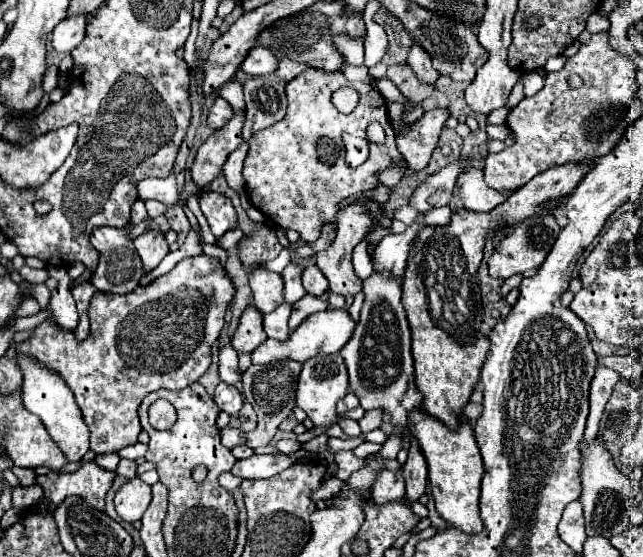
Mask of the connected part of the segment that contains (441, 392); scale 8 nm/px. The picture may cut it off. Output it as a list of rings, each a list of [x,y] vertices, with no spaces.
[[[582,165],[554,167],[536,175],[526,187],[520,187],[488,213],[476,213],[462,207],[452,213],[448,225],[424,227],[416,235],[402,279],[402,305],[412,331],[416,387],[424,395],[422,409],[448,427],[458,425],[458,417],[480,377],[480,367],[490,345],[480,333],[482,297],[476,277],[486,241],[512,231],[526,217],[544,215],[544,205],[566,199],[586,173],[586,167]]]

